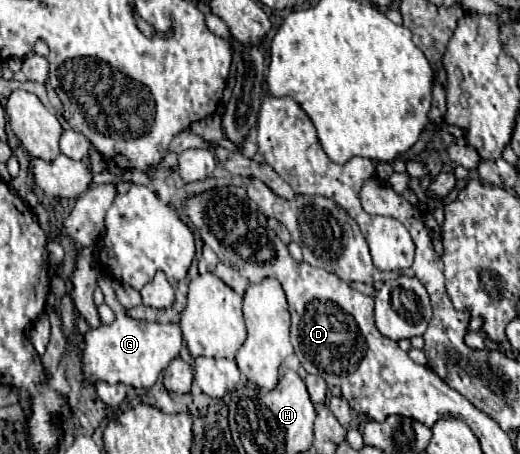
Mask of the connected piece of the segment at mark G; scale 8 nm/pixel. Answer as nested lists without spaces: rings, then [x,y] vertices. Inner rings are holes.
[[[103,276],[97,278],[97,286],[105,294],[105,304],[115,312],[113,324],[101,324],[95,330],[89,330],[89,334],[83,340],[83,374],[89,374],[91,382],[103,380],[107,384],[119,382],[133,388],[151,388],[159,378],[161,372],[169,366],[171,360],[175,360],[183,348],[181,328],[177,324],[161,324],[161,322],[145,322],[145,320],[133,320],[123,312],[123,306],[119,304],[115,290],[111,282]]]

